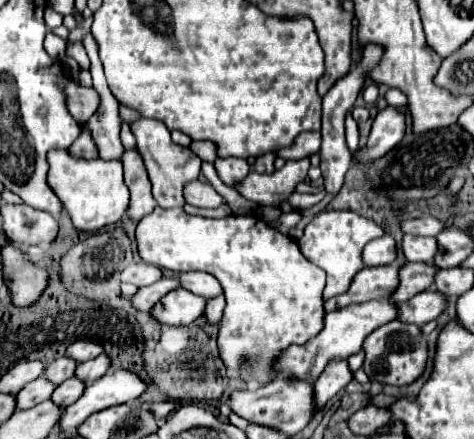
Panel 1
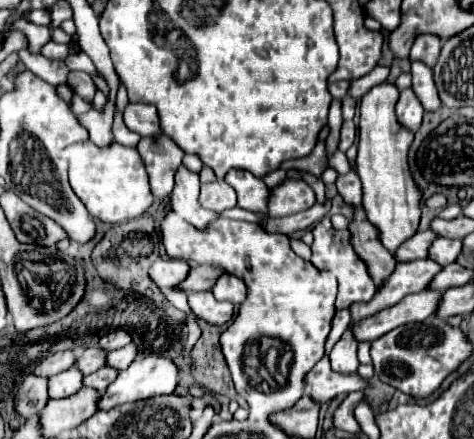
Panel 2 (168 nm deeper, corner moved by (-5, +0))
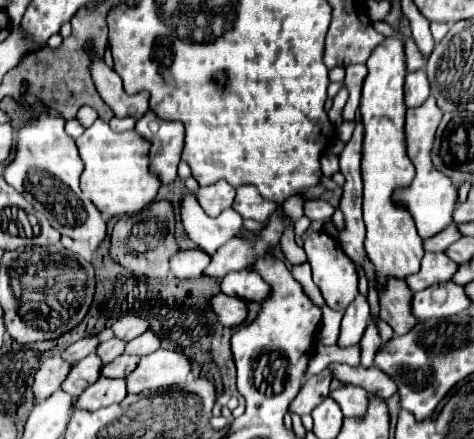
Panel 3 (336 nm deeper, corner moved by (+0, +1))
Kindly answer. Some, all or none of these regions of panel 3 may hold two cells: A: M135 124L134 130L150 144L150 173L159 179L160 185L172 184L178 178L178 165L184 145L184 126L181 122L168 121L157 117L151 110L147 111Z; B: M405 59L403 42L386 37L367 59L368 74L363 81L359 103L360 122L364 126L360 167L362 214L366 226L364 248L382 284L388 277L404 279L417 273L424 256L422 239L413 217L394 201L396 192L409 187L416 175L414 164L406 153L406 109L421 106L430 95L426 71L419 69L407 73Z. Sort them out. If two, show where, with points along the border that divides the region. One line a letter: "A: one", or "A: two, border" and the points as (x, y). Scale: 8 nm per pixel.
A: one
B: two, border (407, 73), (403, 78), (403, 103), (406, 108)

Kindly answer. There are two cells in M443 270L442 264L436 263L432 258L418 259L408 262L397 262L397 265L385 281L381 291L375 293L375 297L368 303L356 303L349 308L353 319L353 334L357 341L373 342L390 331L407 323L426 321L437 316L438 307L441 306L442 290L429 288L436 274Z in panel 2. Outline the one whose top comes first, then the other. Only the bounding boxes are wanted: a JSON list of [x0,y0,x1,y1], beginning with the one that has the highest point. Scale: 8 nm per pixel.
[[349,258,442,322],[352,288,444,342]]

